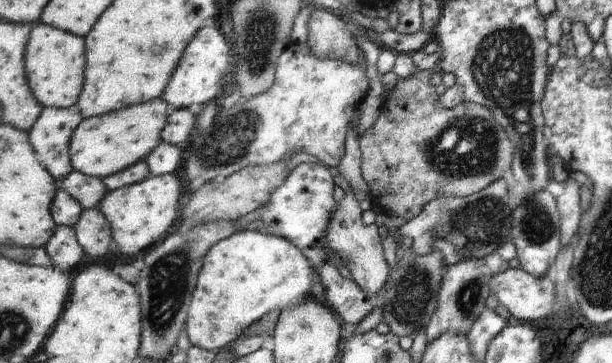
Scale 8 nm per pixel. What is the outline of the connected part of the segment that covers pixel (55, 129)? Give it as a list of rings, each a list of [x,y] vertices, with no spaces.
[[[78,105],[66,109],[45,107],[29,132],[34,149],[43,158],[46,169],[57,179],[58,189],[66,176],[75,170],[70,157],[71,141],[84,118]]]

